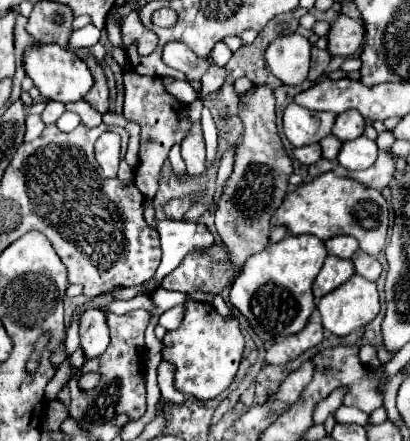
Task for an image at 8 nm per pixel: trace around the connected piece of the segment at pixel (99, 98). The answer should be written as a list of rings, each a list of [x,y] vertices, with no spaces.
[[[74,48],[72,50],[76,56],[80,56],[88,68],[94,74],[94,86],[90,88],[90,92],[86,94],[86,102],[100,114],[106,114],[110,110],[110,90],[108,90],[108,78],[104,68],[98,64],[98,60],[86,50],[86,48]]]

